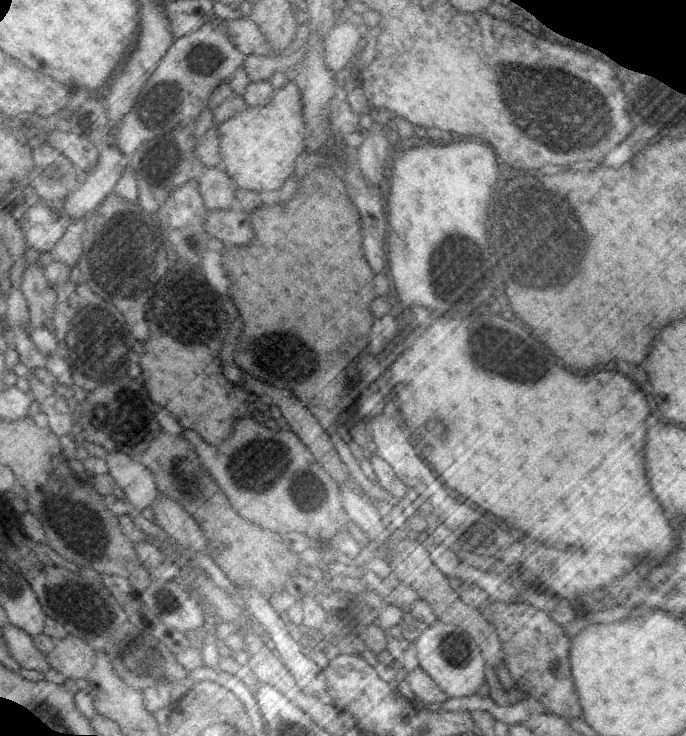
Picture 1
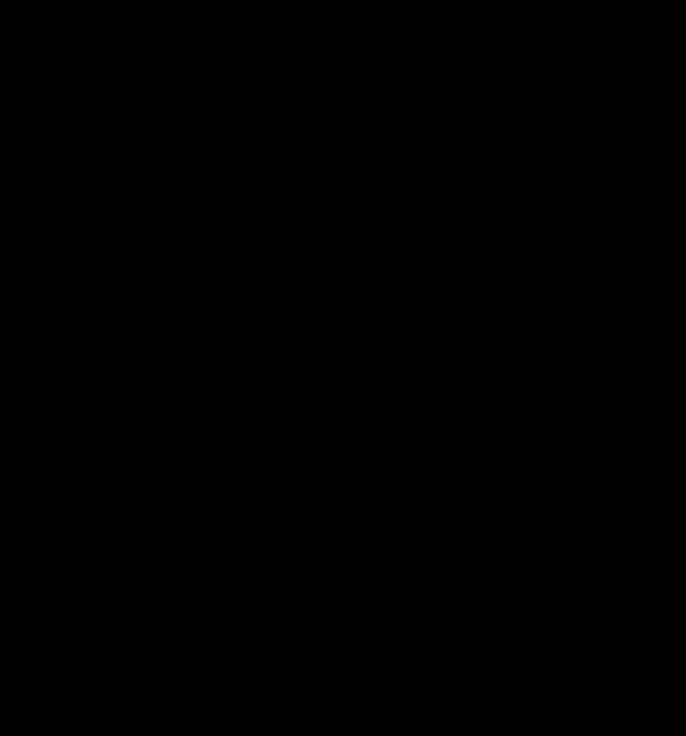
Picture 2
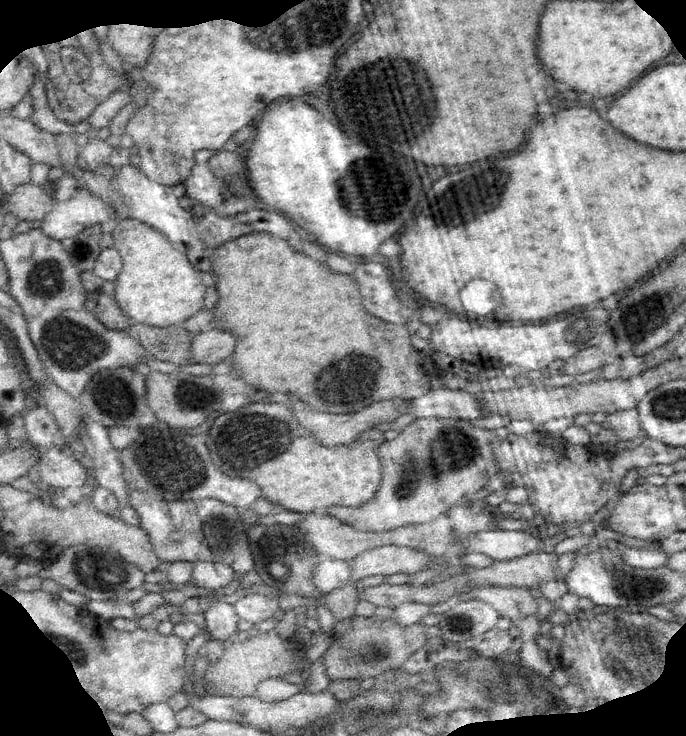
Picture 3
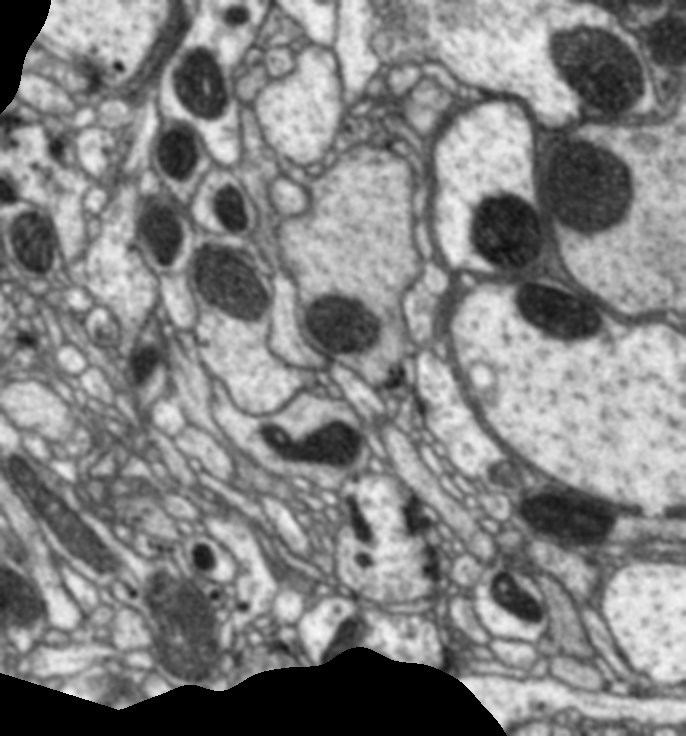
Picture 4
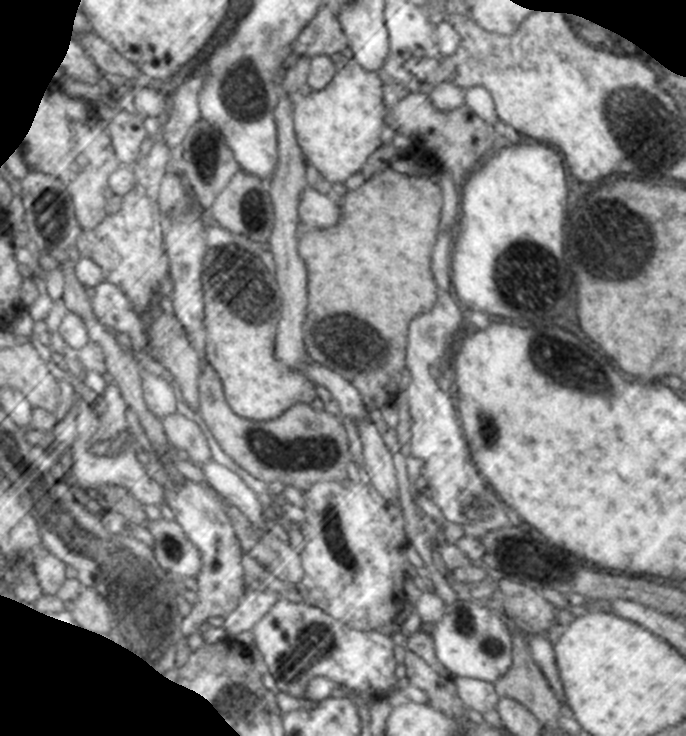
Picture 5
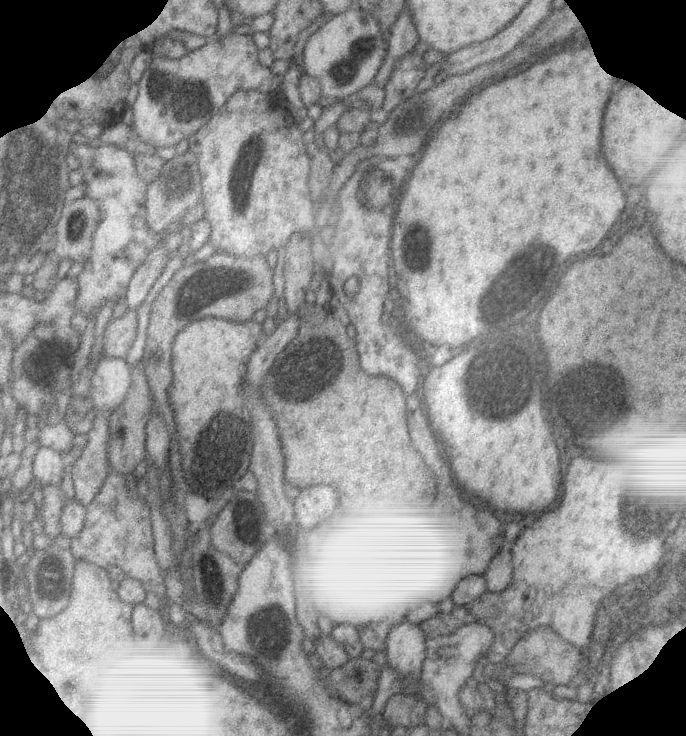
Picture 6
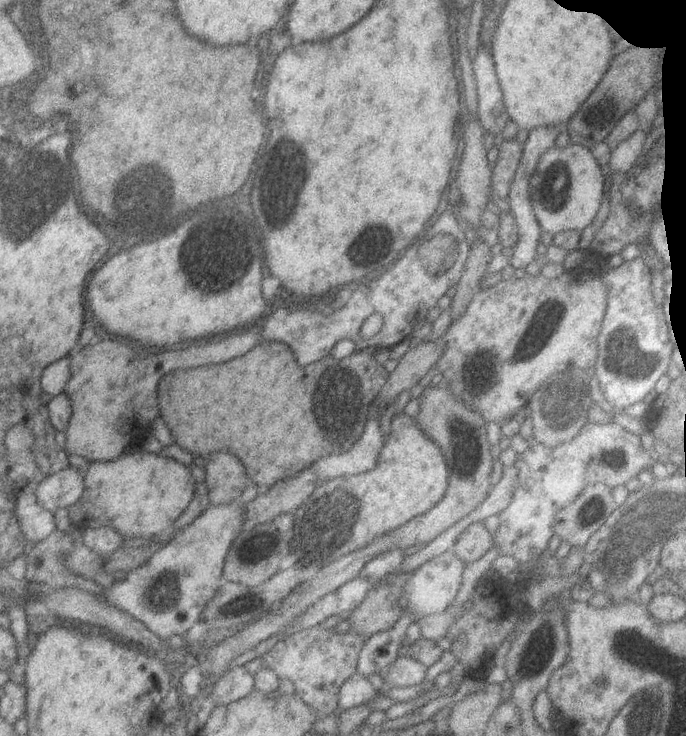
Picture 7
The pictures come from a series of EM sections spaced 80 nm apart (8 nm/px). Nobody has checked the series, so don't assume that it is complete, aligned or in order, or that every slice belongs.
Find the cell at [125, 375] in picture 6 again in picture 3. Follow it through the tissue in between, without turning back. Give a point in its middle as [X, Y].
[329, 574]

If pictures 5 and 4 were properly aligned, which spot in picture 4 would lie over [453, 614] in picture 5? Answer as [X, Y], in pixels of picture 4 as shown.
[487, 582]

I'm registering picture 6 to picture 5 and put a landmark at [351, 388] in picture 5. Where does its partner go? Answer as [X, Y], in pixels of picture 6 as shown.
[295, 331]

